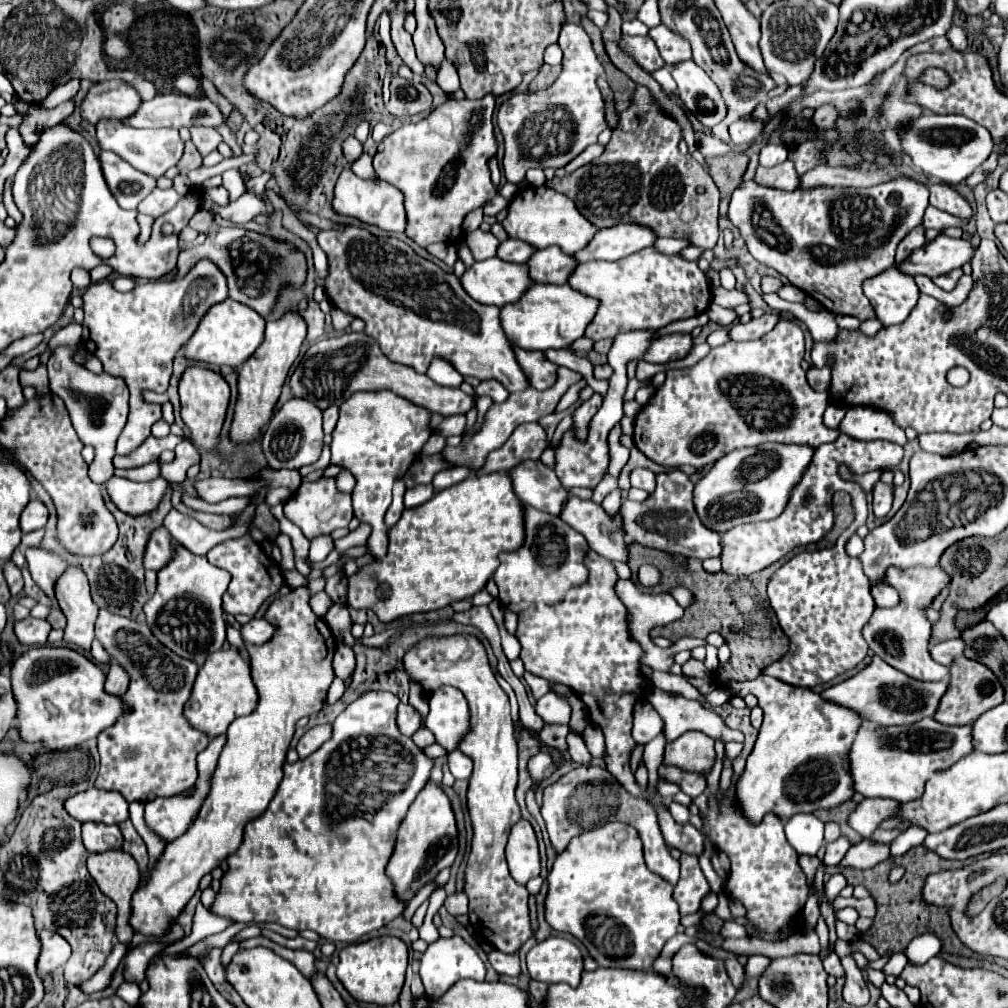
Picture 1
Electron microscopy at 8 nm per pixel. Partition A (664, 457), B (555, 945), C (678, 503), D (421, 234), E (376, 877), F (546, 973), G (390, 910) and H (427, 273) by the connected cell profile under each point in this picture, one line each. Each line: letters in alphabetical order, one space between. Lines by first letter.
A
B F
C
D
E G
H

